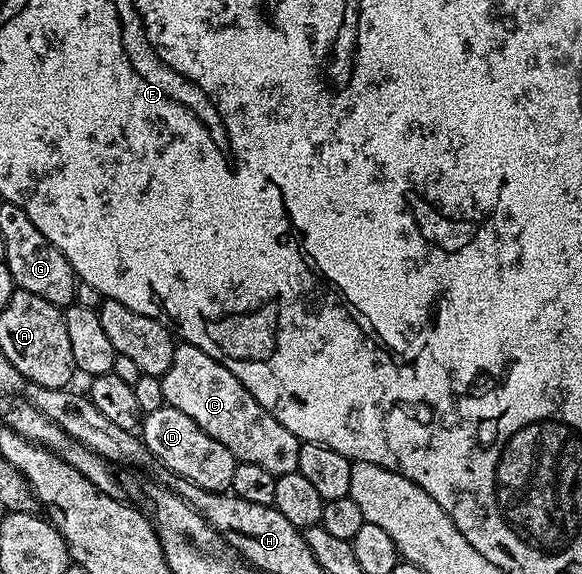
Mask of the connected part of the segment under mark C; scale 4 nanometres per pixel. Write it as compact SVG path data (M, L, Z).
M176 345L173 364L169 364L162 379L164 403L177 408L177 412L185 412L185 416L190 416L197 423L197 428L225 444L239 462L257 464L276 476L298 471L299 438L293 436L293 432L289 432L289 428L285 428L285 424L277 421L269 411L261 408L245 384L241 384L229 368L213 360L213 356L201 352L201 348L196 346Z

